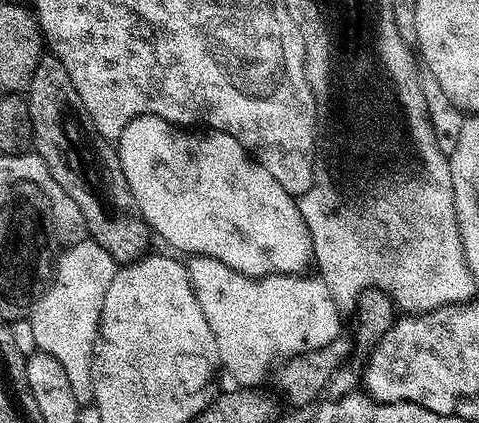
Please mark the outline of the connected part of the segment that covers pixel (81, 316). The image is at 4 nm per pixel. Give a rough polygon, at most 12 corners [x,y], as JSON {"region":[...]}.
{"region":[[92,238],[63,251],[29,319],[38,351],[93,402],[103,302],[119,266]]}

